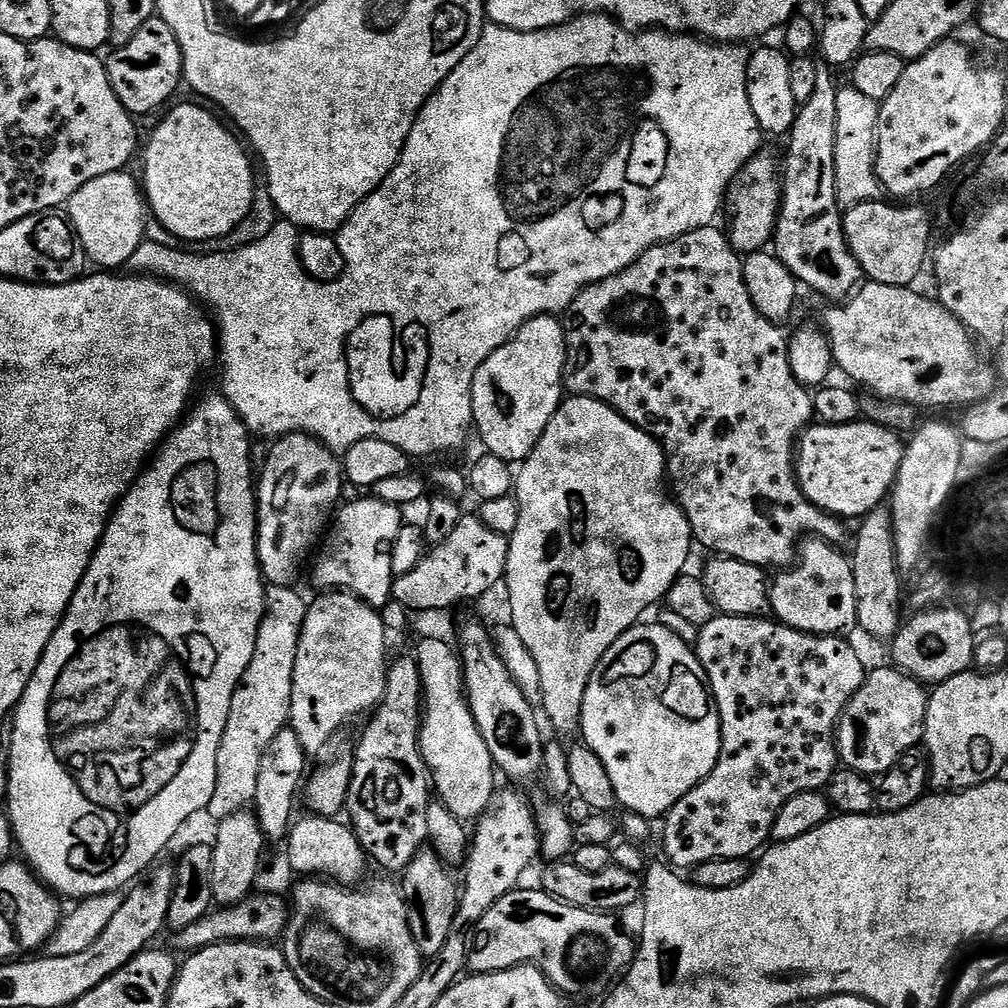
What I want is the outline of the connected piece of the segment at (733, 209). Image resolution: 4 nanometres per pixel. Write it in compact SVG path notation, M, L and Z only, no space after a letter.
M757 154L732 180L726 197L726 216L732 227L730 239L733 248L741 254L767 249L773 239L776 222L780 218L782 199L782 172L770 157Z

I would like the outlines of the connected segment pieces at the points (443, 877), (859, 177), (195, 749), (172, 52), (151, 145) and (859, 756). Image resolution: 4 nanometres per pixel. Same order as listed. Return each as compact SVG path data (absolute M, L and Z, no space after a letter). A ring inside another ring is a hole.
M422 850L410 862L410 866L402 874L402 891L408 901L408 921L414 934L414 942L418 942L421 956L431 958L446 946L446 938L450 938L452 923L456 917L458 903L458 884L452 881L452 873L432 850Z
M851 86L841 87L836 93L838 102L838 126L834 142L834 174L836 175L836 197L841 209L847 210L855 204L865 204L881 199L880 180L876 177L876 127L880 104L874 98L866 98Z
M216 394L216 396L208 396L205 400L197 399L194 407L185 415L182 423L165 439L164 443L160 445L158 451L151 457L150 463L141 471L140 475L136 477L131 488L128 489L127 494L121 498L119 504L116 505L112 519L108 521L108 529L104 531L104 536L100 539L100 544L96 547L96 553L94 558L90 562L90 566L86 570L86 574L82 578L82 582L78 586L78 590L74 594L74 598L70 602L70 606L66 610L66 614L62 618L62 622L58 626L58 630L54 630L54 634L50 638L50 642L46 646L46 650L42 654L42 658L38 662L38 666L34 670L34 674L30 678L30 682L26 686L26 690L22 694L19 704L14 709L14 715L11 717L10 725L12 724L12 745L6 748L8 754L8 802L6 805L6 815L8 821L12 823L12 834L14 837L15 847L18 852L21 852L23 859L26 861L29 868L40 877L40 882L47 886L51 891L55 892L57 897L65 898L69 896L72 902L79 902L85 900L88 896L101 896L102 894L110 894L111 892L120 892L121 890L127 889L129 885L133 883L137 878L143 877L145 873L149 871L157 863L156 860L164 852L164 847L175 838L180 832L180 827L187 822L191 816L196 816L199 812L203 813L207 809L210 798L214 798L214 782L216 781L216 775L218 774L218 746L222 742L222 734L226 730L226 718L230 718L230 702L231 698L192 698L192 712L190 712L190 718L186 722L186 726L178 732L172 732L172 734L152 734L152 710L150 710L150 700L152 700L152 694L156 690L158 684L162 684L166 678L168 678L168 672L174 670L180 670L180 674L186 678L188 682L188 688L190 690L235 690L240 684L242 674L246 674L246 666L250 666L250 658L254 658L254 646L256 645L256 639L258 638L258 630L260 629L260 623L264 617L264 609L266 607L266 581L260 570L260 553L256 551L256 542L258 539L258 492L254 487L254 472L252 476L252 444L253 441L250 439L250 433L245 426L244 421L236 415L236 412L232 408L231 402L225 400L223 395ZM102 690L114 690L114 700L112 700L112 706L124 706L126 708L126 714L130 714L130 718L134 720L136 718L136 734L126 740L126 744L122 748L116 748L116 750L98 750L98 752L76 752L76 754L68 754L68 756L60 756L56 746L60 740L66 740L70 738L72 734L78 734L82 730L90 730L90 728L96 728L96 724L104 722L104 718L96 718L96 720L90 720L90 722L84 722L84 724L74 724L68 720L68 716L64 714L58 714L58 712L70 712L72 708L78 708L82 702L86 702L92 694L96 692L102 692ZM56 720L66 720L66 728L56 728Z
M153 18L130 38L130 42L119 45L112 57L107 57L108 77L110 86L114 86L114 94L122 102L126 111L133 117L141 118L147 112L160 108L176 92L176 87L182 84L184 75L184 59L178 46L178 38L170 26L159 18Z
M180 104L156 129L152 132L152 137L148 140L148 149L144 152L144 180L142 176L142 188L146 193L146 204L156 215L156 220L169 232L172 236L177 236L180 240L189 240L195 242L198 240L217 240L226 234L230 234L230 230L234 230L238 226L238 222L242 222L246 218L246 214L252 208L252 199L256 193L257 181L252 180L252 164L248 161L248 156L244 153L245 145L235 140L210 113L204 108L199 108L196 104Z
M895 666L876 668L867 673L854 698L850 698L836 726L836 754L845 768L879 778L910 749L924 739L924 723L929 693L925 685Z

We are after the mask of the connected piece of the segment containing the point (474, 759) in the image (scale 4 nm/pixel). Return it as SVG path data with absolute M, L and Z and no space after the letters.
M424 640L420 644L418 663L424 683L420 752L430 769L435 795L461 822L475 821L493 803L498 772L468 709L462 661L453 645L451 648L446 641Z

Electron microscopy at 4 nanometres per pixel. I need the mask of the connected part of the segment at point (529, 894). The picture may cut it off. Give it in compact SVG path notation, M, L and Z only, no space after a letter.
M521 887L498 898L498 902L494 902L478 922L467 971L472 974L501 972L520 964L534 964L565 997L603 997L623 977L636 956L637 941L624 933L623 926L616 919L615 915L606 912L591 912L564 904L553 896L547 896L543 890Z

